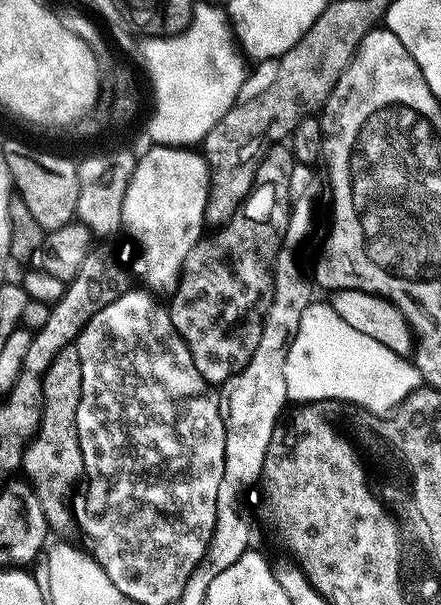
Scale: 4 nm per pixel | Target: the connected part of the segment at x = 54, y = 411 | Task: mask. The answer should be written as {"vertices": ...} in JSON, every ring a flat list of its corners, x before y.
{"vertices":[[74,344,65,346,43,375,43,413,39,426,23,452,21,472,35,489,52,529,59,528,67,516,67,495,83,476,81,442,77,438,77,402,81,402,81,354]]}

